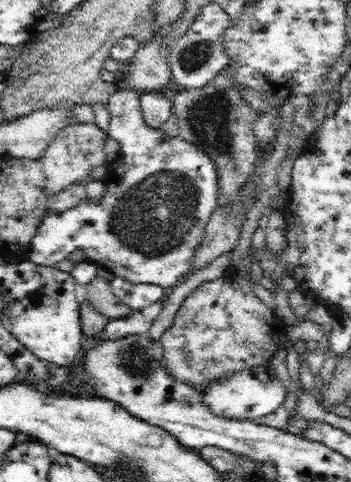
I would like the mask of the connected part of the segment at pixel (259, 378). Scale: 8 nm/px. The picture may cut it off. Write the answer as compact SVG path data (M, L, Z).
M270 363L254 369L247 369L232 374L218 383L208 383L200 393L204 397L204 403L210 407L214 415L242 420L246 418L258 419L274 412L286 400L286 384L276 377Z

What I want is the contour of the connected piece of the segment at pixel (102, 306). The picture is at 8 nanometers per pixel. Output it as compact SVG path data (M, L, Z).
M93 278L86 285L85 299L88 305L92 305L98 313L108 317L110 320L136 314L134 309L123 304L113 293L107 280L104 278Z

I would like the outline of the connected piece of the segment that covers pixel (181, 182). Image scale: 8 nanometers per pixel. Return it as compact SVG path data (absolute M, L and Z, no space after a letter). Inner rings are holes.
M117 85L117 91L106 104L106 108L110 111L110 124L108 124L106 133L120 143L121 149L118 158L112 162L112 173L105 179L106 192L104 196L98 202L86 197L78 203L78 206L61 211L60 214L50 212L49 208L47 208L40 221L40 226L38 226L38 230L36 230L36 234L34 234L34 238L30 241L30 250L26 260L34 262L34 264L37 265L42 265L43 267L54 266L54 264L58 264L58 262L70 256L76 248L81 248L86 253L85 258L87 260L93 261L100 268L109 269L113 276L125 278L134 284L138 284L138 282L143 282L144 284L157 284L165 288L166 291L175 287L188 275L188 272L191 270L192 257L196 252L197 246L200 246L204 238L207 222L210 220L214 209L219 205L218 173L214 168L212 159L200 147L182 139L180 136L168 136L161 128L150 128L146 124L141 106L140 94L138 92L131 88L127 88L126 85Z

